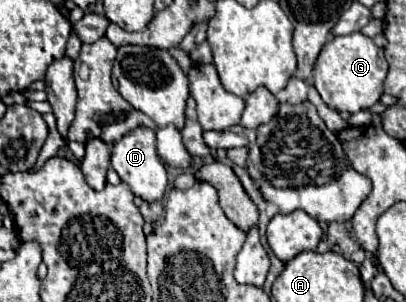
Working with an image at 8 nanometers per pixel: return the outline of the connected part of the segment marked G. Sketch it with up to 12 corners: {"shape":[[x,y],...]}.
{"shape":[[362,33],[322,47],[312,77],[330,109],[380,101],[388,63]]}

